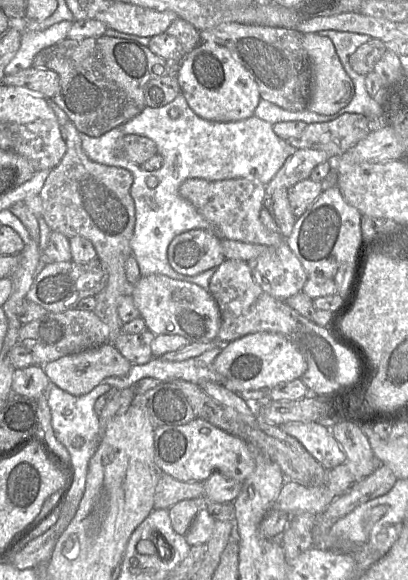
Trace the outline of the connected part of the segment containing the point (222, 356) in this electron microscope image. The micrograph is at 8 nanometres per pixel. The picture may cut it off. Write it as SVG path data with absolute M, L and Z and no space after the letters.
M257 332L229 342L215 358L213 369L223 377L223 385L244 401L253 399L266 402L273 388L281 383L299 379L307 370L307 362L284 336Z

